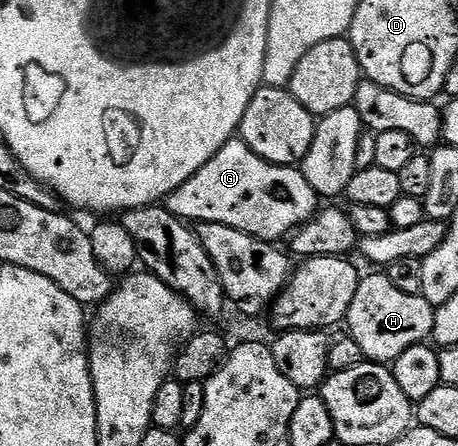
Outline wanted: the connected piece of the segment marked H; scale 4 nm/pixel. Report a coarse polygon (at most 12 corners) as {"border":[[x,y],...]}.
{"border":[[361,276],[346,331],[369,362],[429,340],[436,310]]}

